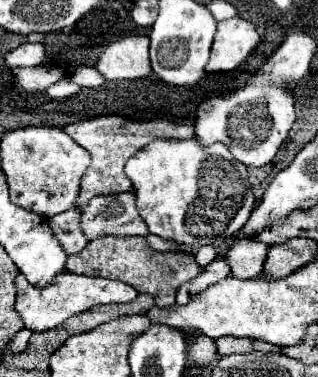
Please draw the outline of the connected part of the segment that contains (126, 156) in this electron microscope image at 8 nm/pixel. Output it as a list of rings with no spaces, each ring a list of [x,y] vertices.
[[[98,116],[92,120],[68,124],[64,132],[74,138],[82,148],[86,148],[92,156],[90,166],[86,168],[82,182],[80,182],[80,196],[76,200],[76,206],[84,210],[84,206],[90,202],[92,196],[98,194],[120,194],[120,192],[130,192],[132,184],[128,176],[124,174],[124,164],[150,140],[154,138],[192,138],[194,136],[194,126],[186,124],[174,124],[170,120],[150,120],[150,122],[132,122],[122,116]]]

